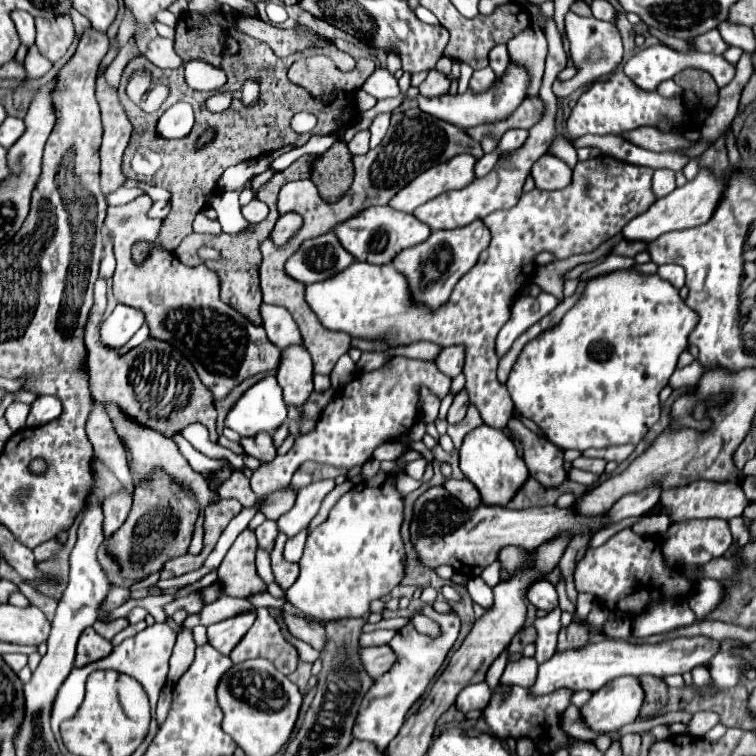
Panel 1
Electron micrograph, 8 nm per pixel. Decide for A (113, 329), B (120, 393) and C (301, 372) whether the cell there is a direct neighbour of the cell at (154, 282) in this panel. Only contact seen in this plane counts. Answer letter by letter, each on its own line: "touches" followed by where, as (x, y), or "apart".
A: touches (135, 307)
B: touches (189, 361)
C: touches (278, 363)

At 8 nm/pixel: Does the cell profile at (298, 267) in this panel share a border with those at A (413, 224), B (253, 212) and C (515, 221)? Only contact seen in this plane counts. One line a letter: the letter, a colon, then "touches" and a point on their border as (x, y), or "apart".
A: touches (343, 246)
B: apart
C: touches (331, 276)

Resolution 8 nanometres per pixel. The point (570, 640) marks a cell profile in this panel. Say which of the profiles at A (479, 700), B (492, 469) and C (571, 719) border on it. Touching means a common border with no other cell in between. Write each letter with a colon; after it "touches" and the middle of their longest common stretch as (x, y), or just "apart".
A: apart
B: apart
C: apart

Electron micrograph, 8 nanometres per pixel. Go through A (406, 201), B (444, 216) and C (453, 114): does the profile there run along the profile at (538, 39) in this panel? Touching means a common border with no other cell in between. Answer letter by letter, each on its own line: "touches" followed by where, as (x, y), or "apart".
A: apart
B: touches (545, 60)
C: touches (527, 69)

